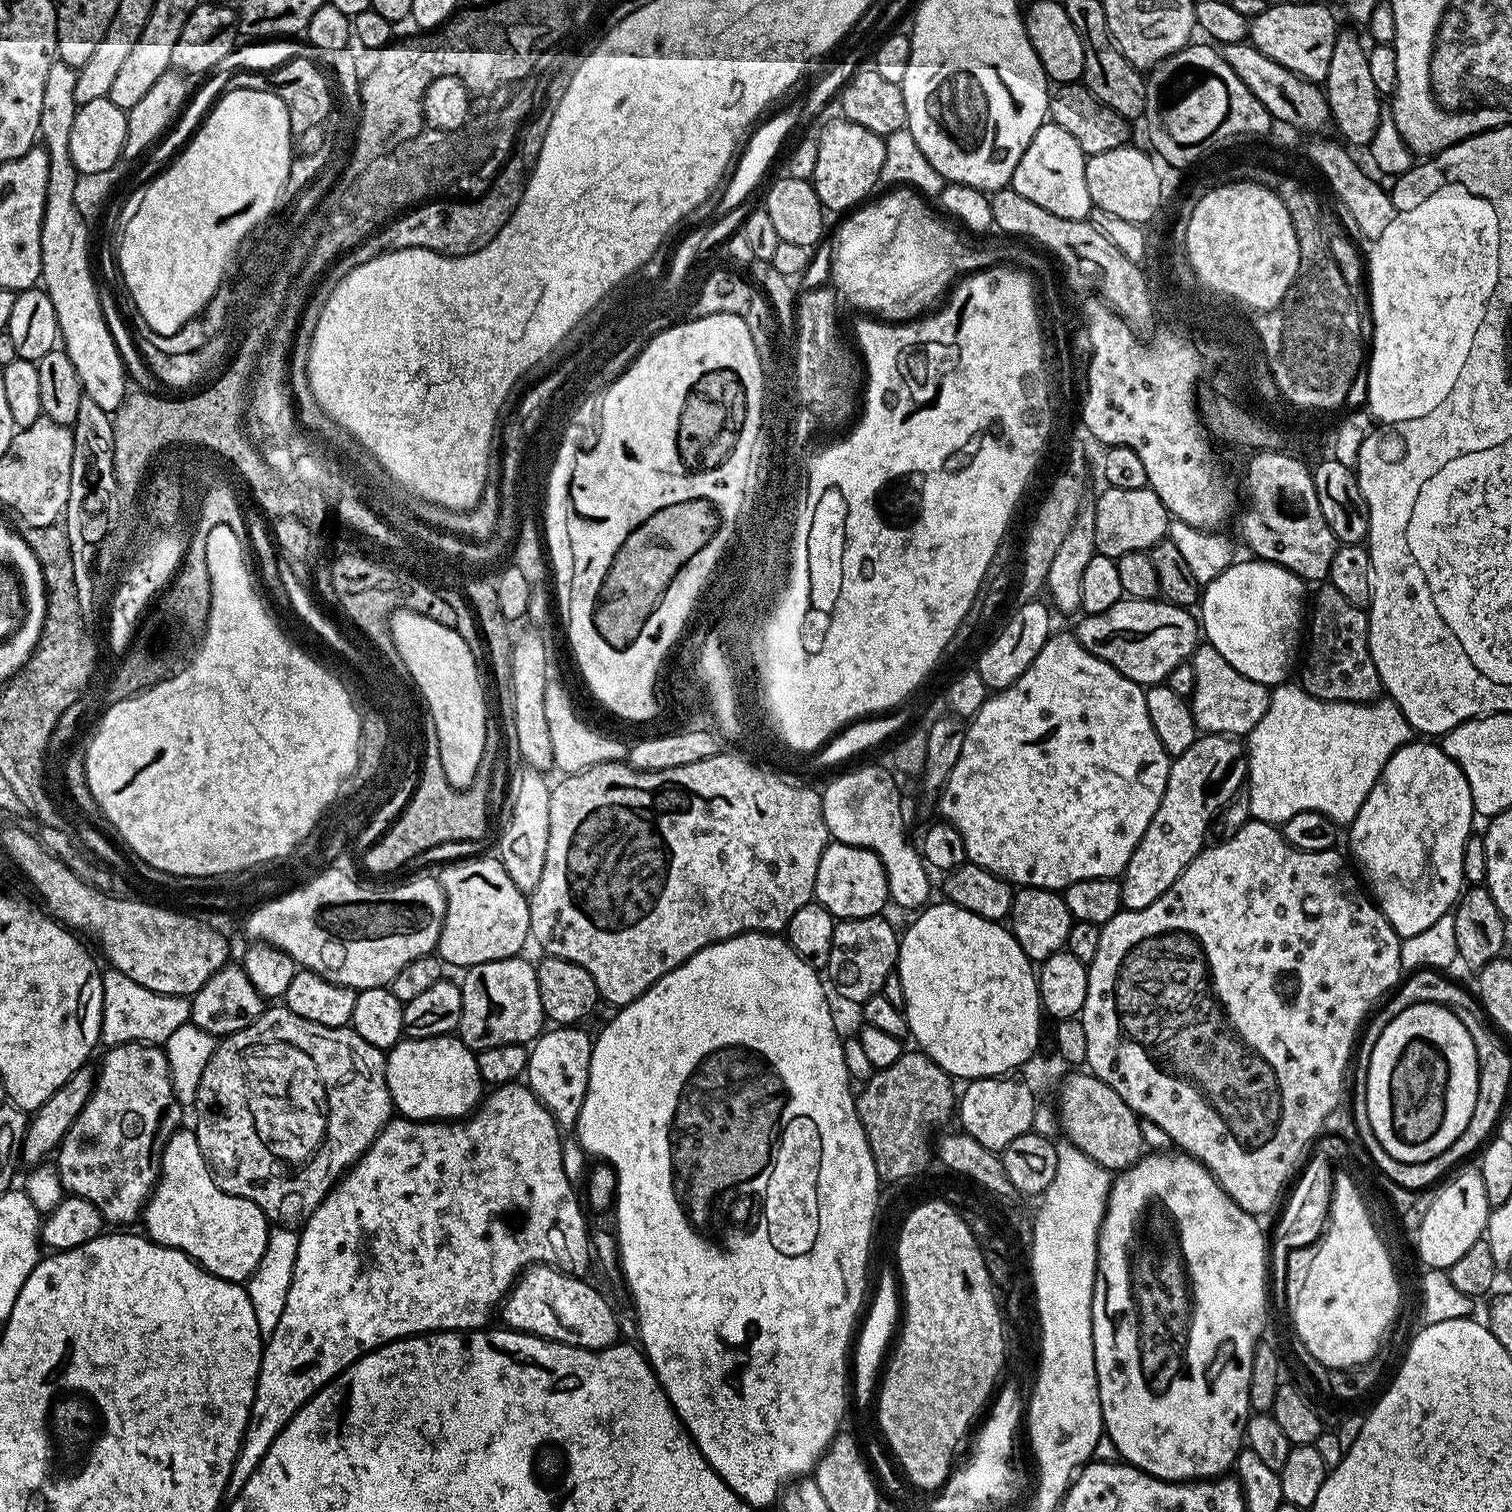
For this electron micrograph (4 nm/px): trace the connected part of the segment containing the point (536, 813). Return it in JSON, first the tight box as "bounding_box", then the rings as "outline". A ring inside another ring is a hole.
{"bounding_box":[498,780,552,894],"outline":[[[516,780],[508,788],[512,799],[512,813],[508,825],[500,836],[498,858],[510,874],[510,882],[526,894],[531,894],[542,878],[542,866],[546,866],[546,842],[550,842],[550,798],[552,788],[544,780]]]}

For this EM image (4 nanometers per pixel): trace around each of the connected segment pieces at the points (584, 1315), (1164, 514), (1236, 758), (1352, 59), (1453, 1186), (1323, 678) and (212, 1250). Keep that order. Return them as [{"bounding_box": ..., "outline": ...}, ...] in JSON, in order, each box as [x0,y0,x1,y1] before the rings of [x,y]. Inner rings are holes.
[{"bounding_box":[502,1264,621,1348],"outline":[[[533,1264],[520,1273],[502,1301],[503,1323],[509,1329],[556,1340],[575,1348],[608,1348],[621,1339],[616,1312],[587,1279],[570,1276],[551,1264]]]},{"bounding_box":[1096,487,1170,558],"outline":[[[1105,487],[1096,506],[1096,550],[1099,555],[1119,558],[1131,552],[1147,553],[1168,535],[1170,517],[1166,506],[1151,488],[1118,490]]]},{"bounding_box":[1120,735,1247,912],"outline":[[[1197,735],[1194,746],[1190,746],[1190,750],[1186,750],[1186,754],[1175,757],[1171,761],[1162,802],[1122,873],[1120,902],[1127,911],[1133,912],[1150,906],[1150,902],[1158,899],[1180,877],[1182,870],[1186,870],[1188,863],[1200,853],[1201,848],[1205,847],[1208,826],[1216,811],[1241,788],[1247,775],[1246,744],[1243,739],[1235,736]]]},{"bounding_box":[1322,31,1382,146],"outline":[[[1337,31],[1334,42],[1334,54],[1330,54],[1330,70],[1322,81],[1324,96],[1328,99],[1328,108],[1332,112],[1331,123],[1345,136],[1349,145],[1368,146],[1378,130],[1382,97],[1378,86],[1370,74],[1368,48],[1352,32]]]},{"bounding_box":[1414,1171,1490,1270],"outline":[[[1457,1171],[1443,1185],[1445,1188],[1441,1192],[1435,1193],[1430,1210],[1422,1220],[1421,1228],[1414,1233],[1416,1252],[1425,1264],[1425,1269],[1447,1270],[1461,1254],[1466,1254],[1466,1250],[1474,1246],[1474,1242],[1478,1242],[1485,1235],[1490,1211],[1486,1186],[1482,1186],[1479,1171],[1459,1172]]]},{"bounding_box":[1298,586,1381,704],"outline":[[[1320,586],[1316,597],[1310,600],[1310,628],[1312,624],[1312,641],[1308,644],[1308,653],[1304,656],[1304,669],[1300,672],[1298,683],[1314,698],[1319,700],[1337,700],[1338,702],[1354,702],[1370,704],[1381,695],[1380,675],[1374,666],[1374,658],[1370,654],[1368,638],[1370,621],[1365,609],[1354,606],[1338,590],[1331,586]]]},{"bounding_box":[143,1131,270,1281],"outline":[[[176,1131],[164,1147],[160,1178],[144,1205],[143,1231],[156,1244],[185,1252],[218,1278],[247,1281],[258,1262],[262,1262],[262,1254],[266,1254],[270,1221],[254,1202],[221,1190],[198,1146],[195,1131],[184,1131]]]}]

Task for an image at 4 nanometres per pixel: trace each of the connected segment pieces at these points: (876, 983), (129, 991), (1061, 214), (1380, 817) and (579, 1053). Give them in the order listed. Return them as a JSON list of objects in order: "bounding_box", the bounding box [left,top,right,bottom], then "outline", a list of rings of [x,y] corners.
[{"bounding_box":[826,915,900,1006],"outline":[[[879,915],[867,916],[866,918],[854,918],[853,920],[837,920],[834,926],[834,942],[830,946],[830,962],[826,969],[826,976],[829,976],[827,976],[827,979],[830,981],[830,984],[830,979],[832,979],[832,984],[836,987],[837,994],[844,1000],[853,1000],[856,1006],[863,1005],[864,1001],[869,1000],[872,996],[881,995],[883,984],[886,982],[887,976],[890,975],[891,972],[896,971],[896,960],[900,957],[900,936],[898,935],[898,928],[896,932],[895,926],[892,925],[890,921],[884,919],[885,917],[883,915]]]},{"bounding_box":[101,970,192,1045],"outline":[[[115,970],[103,973],[104,993],[102,994],[102,1030],[101,1041],[105,1045],[117,1044],[155,1044],[163,1045],[170,1034],[183,1024],[189,1023],[192,1015],[191,1003],[183,996],[158,994],[138,986],[138,982],[126,978],[126,974]]]},{"bounding_box":[1010,122,1094,220],"outline":[[[1046,122],[1034,134],[1030,146],[1026,146],[1026,150],[1014,170],[1010,186],[1014,190],[1018,190],[1018,194],[1030,198],[1030,202],[1042,206],[1042,210],[1050,210],[1050,214],[1058,214],[1058,218],[1088,220],[1090,216],[1088,211],[1093,211],[1094,205],[1090,198],[1090,190],[1086,190],[1085,159],[1085,154],[1078,146],[1078,142],[1074,142],[1074,138],[1070,134],[1066,134],[1066,130],[1062,130],[1062,126]]]},{"bounding_box":[1347,743,1474,938],"outline":[[[1424,743],[1428,744],[1404,744],[1392,755],[1347,829],[1348,844],[1352,847],[1351,859],[1360,863],[1359,871],[1362,876],[1364,871],[1366,884],[1368,879],[1367,887],[1376,907],[1401,938],[1429,930],[1438,918],[1453,911],[1466,884],[1462,854],[1469,836],[1474,832],[1472,795],[1466,774],[1462,774],[1439,743]]]},{"bounding_box":[526,1025,593,1132],"outline":[[[559,1025],[542,1032],[529,1047],[526,1083],[547,1106],[561,1131],[570,1132],[576,1127],[578,1114],[584,1105],[589,1086],[590,1058],[593,1037],[575,1025]]]}]

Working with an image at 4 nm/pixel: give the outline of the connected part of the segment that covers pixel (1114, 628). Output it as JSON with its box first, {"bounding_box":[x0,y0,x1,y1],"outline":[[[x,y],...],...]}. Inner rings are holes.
{"bounding_box":[1074,596,1200,686],"outline":[[[1128,596],[1115,603],[1110,610],[1094,616],[1085,615],[1083,619],[1074,629],[1076,641],[1090,654],[1102,658],[1124,677],[1141,686],[1163,683],[1171,670],[1191,657],[1200,642],[1200,624],[1197,617],[1187,608],[1158,598],[1146,600]]]}

